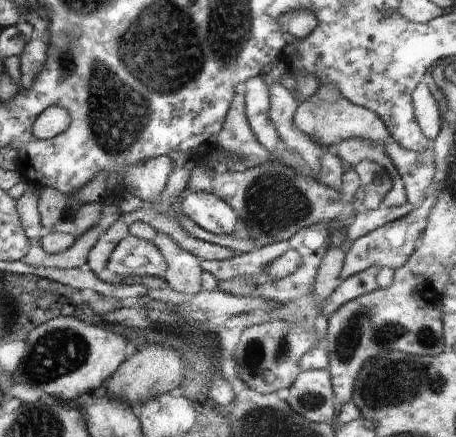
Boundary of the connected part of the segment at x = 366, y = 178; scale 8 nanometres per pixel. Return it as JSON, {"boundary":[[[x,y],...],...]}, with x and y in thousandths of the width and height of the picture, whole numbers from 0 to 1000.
{"boundary":[[[796,366],[783,378],[765,380],[759,371],[754,375],[754,391],[774,384],[787,403],[792,416],[792,432],[796,437],[787,444],[800,474],[805,478],[827,478],[836,474],[836,451],[860,430],[860,410],[844,387],[822,371]]]}

